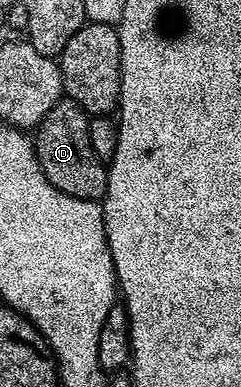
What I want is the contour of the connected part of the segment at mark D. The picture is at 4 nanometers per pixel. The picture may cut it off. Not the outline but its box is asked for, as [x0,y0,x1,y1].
[33,99,107,202]

